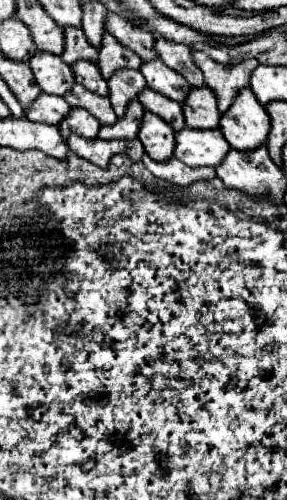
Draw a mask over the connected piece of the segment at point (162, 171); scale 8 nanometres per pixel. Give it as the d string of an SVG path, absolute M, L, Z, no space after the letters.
M144 154L144 166L156 176L166 182L178 184L178 186L190 186L200 180L212 180L216 176L214 168L188 168L186 164L180 164L180 160L170 158L168 162L154 162L148 154Z

